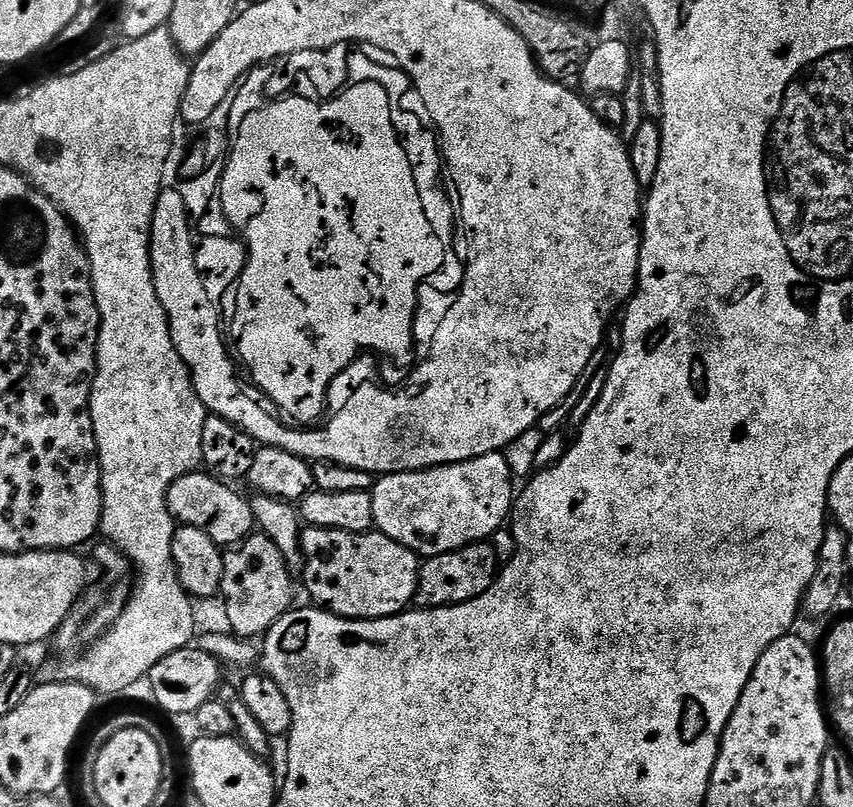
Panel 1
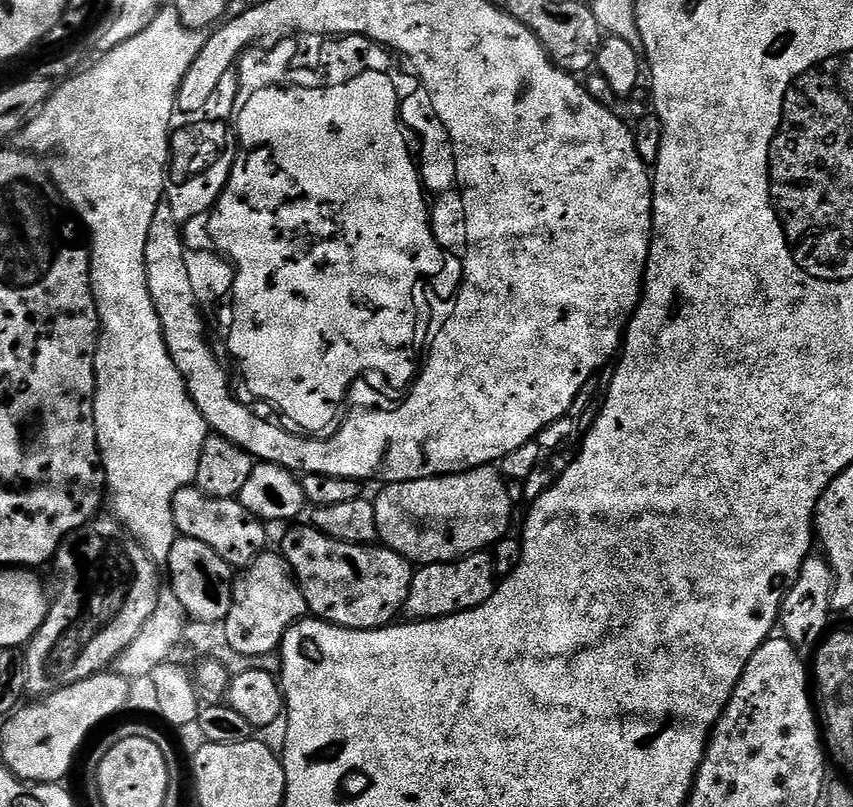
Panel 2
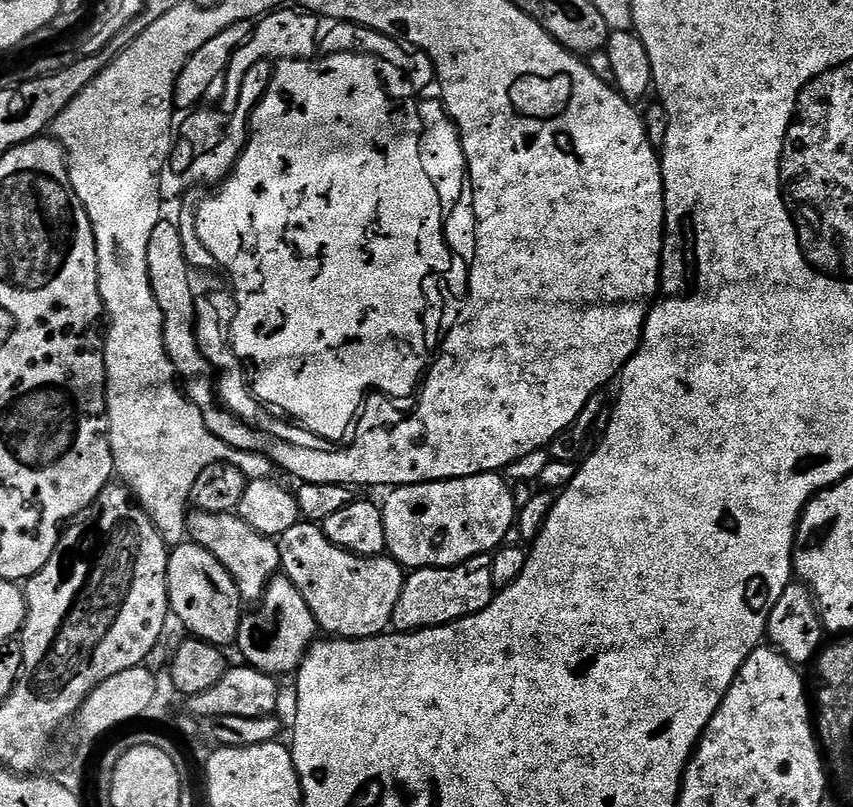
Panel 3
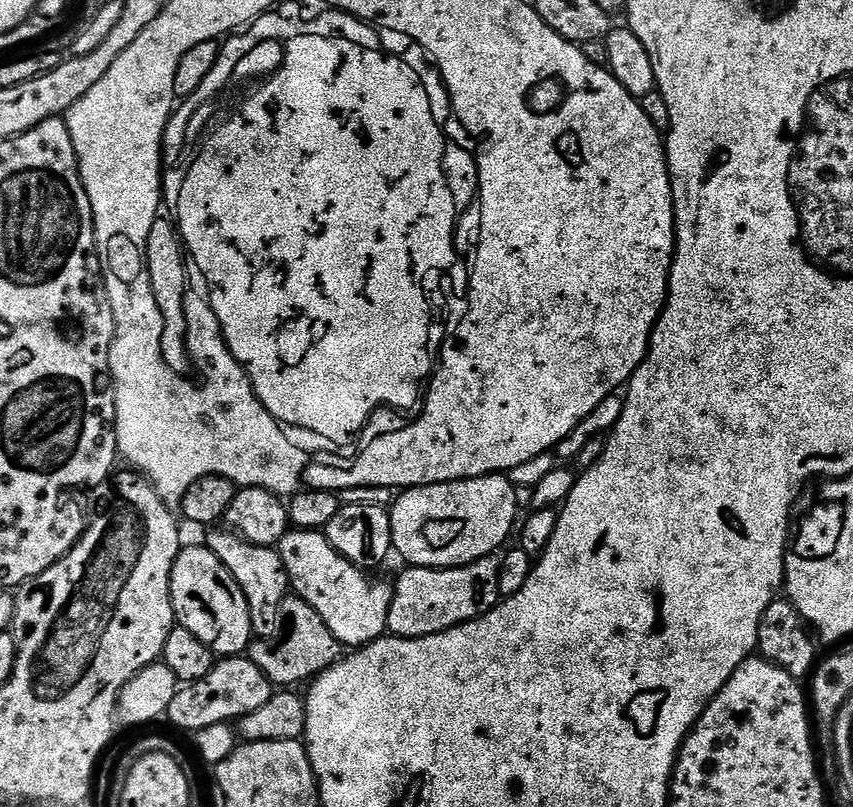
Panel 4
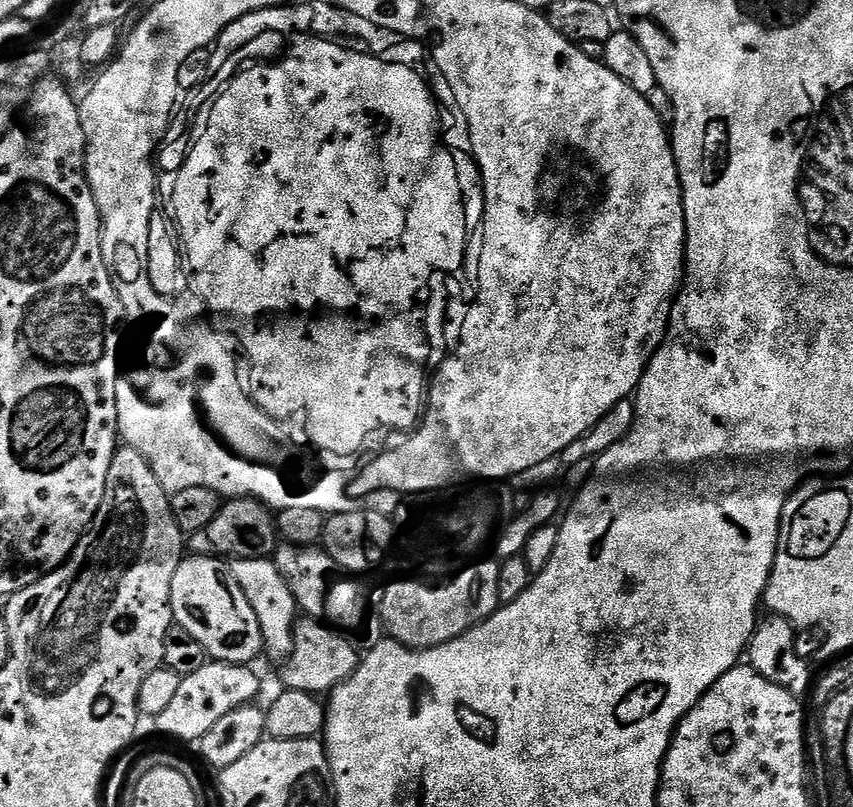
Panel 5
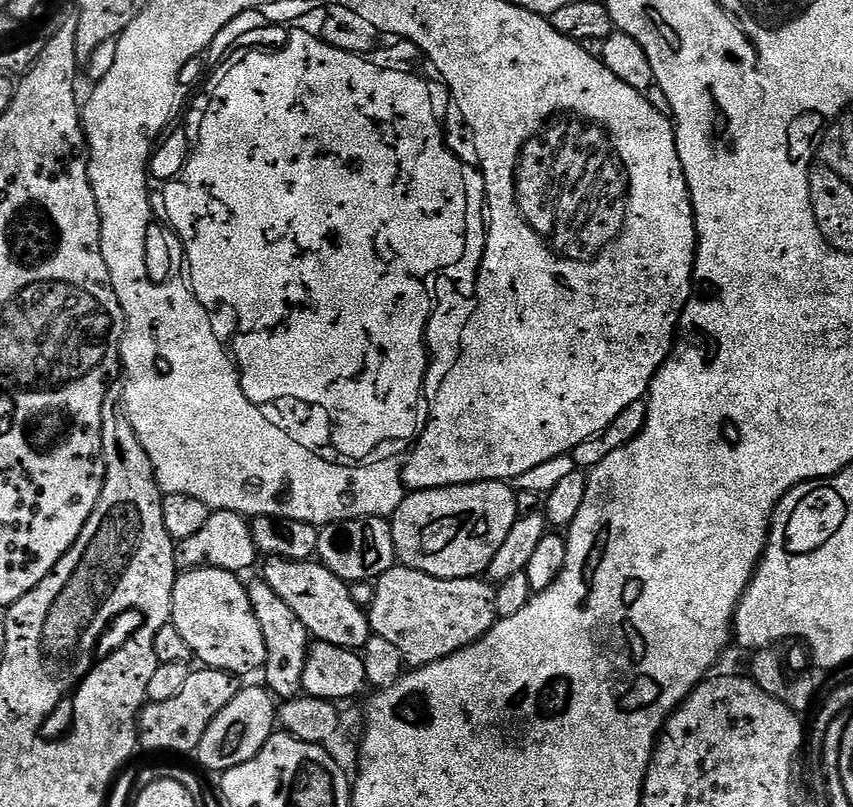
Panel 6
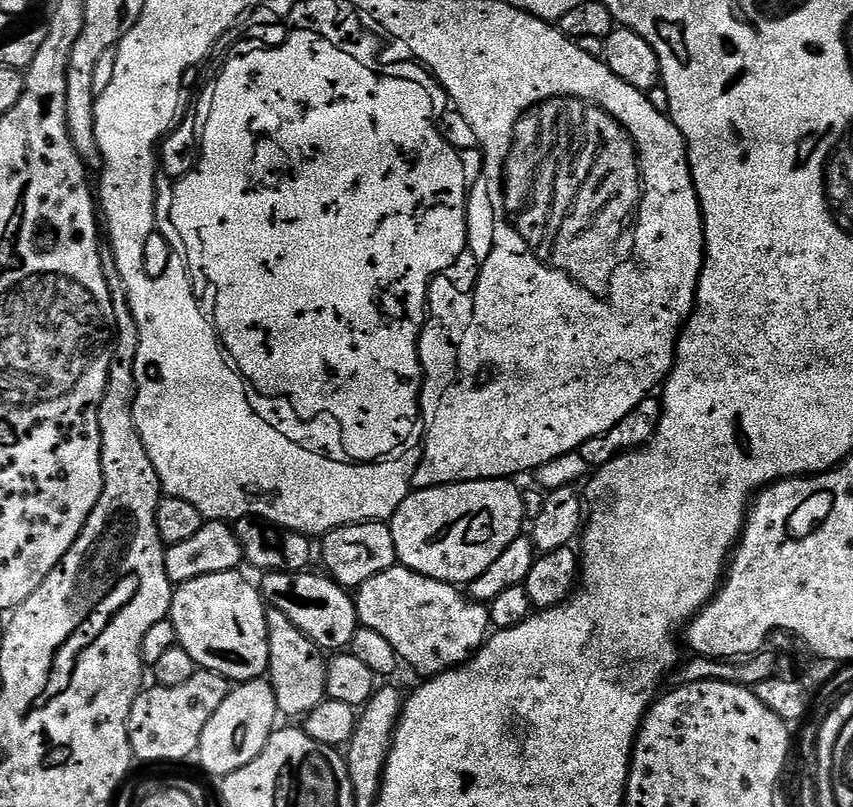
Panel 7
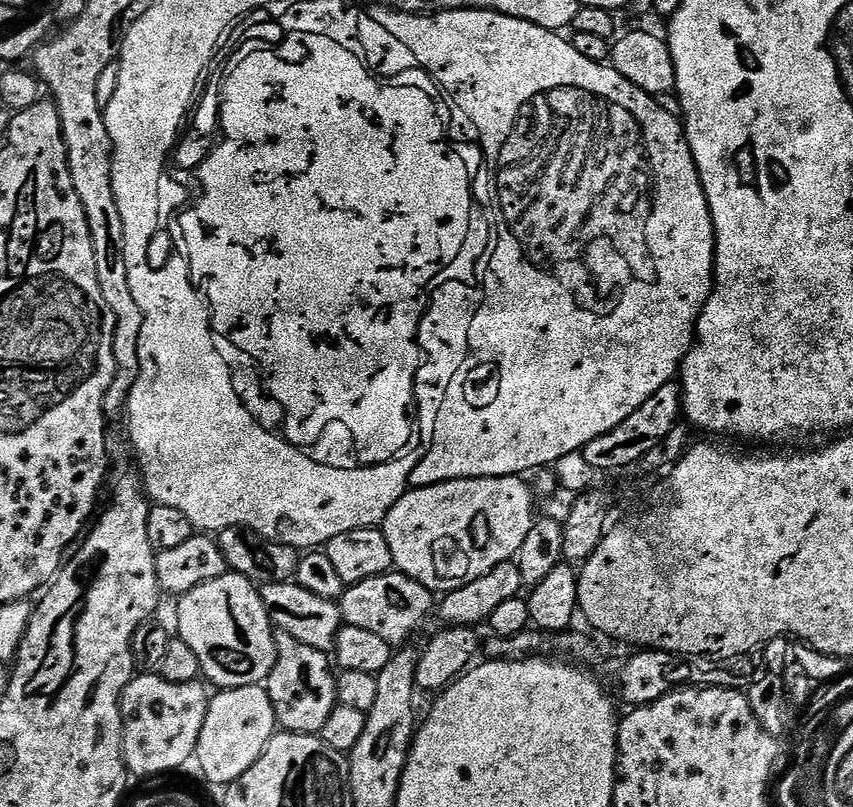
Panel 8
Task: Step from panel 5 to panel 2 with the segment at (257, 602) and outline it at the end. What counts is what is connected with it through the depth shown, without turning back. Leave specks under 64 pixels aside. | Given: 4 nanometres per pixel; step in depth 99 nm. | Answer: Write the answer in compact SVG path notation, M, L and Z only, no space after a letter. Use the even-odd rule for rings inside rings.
M189 486L178 490L172 509L177 533L181 537L189 536L210 546L233 570L247 568L269 547L265 521L240 504L239 499L214 498L195 486Z

